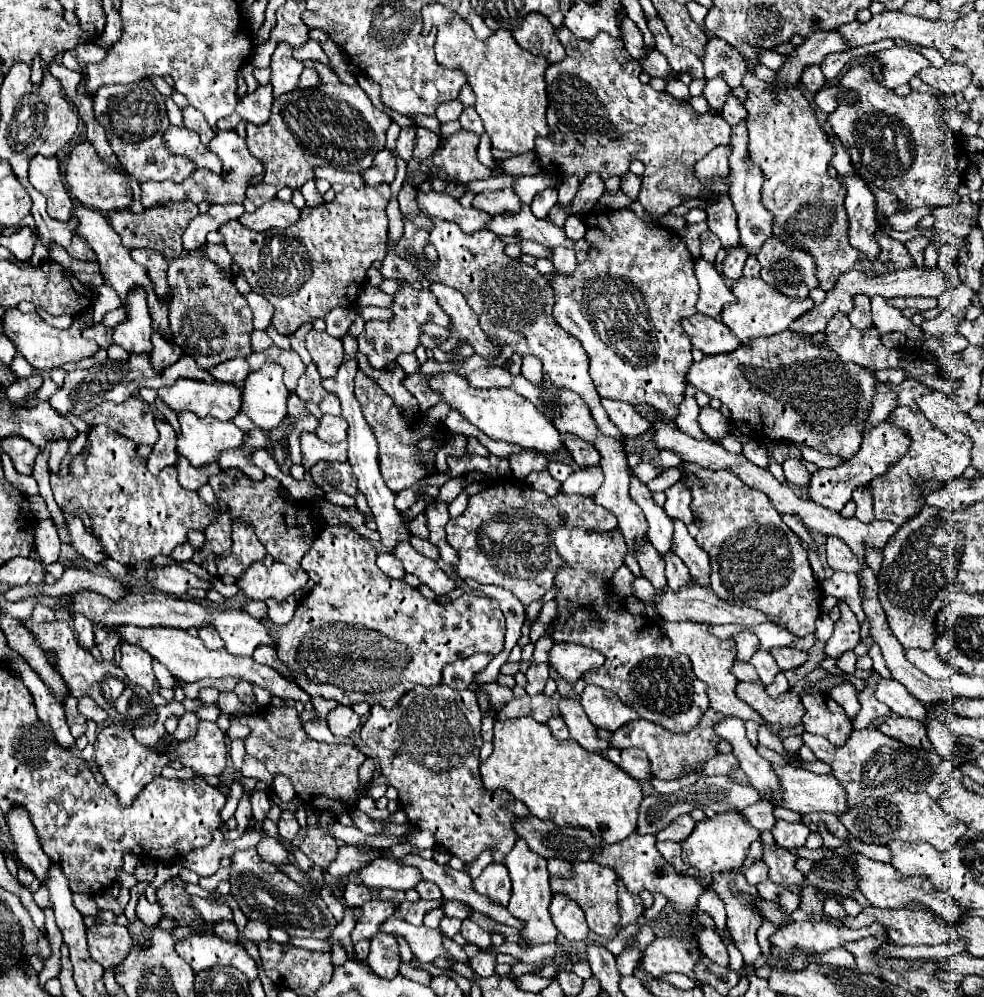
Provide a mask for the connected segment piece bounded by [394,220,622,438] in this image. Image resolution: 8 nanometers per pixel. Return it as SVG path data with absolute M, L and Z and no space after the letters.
M404 220L404 234L394 244L394 252L404 258L404 254L424 252L428 244L432 244L438 252L436 264L428 270L428 282L448 284L462 292L468 306L480 314L480 324L494 344L508 344L520 356L532 354L540 358L544 364L544 380L552 386L548 388L550 394L558 392L560 388L570 388L578 392L588 404L594 420L598 422L600 432L622 438L620 430L614 428L600 404L600 396L588 374L588 354L574 336L568 336L568 332L564 332L556 324L552 316L554 294L548 278L542 276L534 266L520 262L520 258L508 258L504 254L506 246L494 232L484 230L476 234L466 234L460 232L456 224L434 224L430 230L422 230L416 228L416 224L408 224L408 220Z

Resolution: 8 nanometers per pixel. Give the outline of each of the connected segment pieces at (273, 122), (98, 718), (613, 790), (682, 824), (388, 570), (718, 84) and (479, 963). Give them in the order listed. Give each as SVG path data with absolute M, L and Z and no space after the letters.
M320 84L316 88L308 90L294 90L288 94L282 94L280 98L274 100L272 106L272 116L266 124L256 126L256 124L246 124L246 144L251 154L262 161L264 165L264 176L262 182L248 186L246 196L252 200L256 206L274 200L276 192L284 186L298 190L306 180L314 178L314 168L316 166L330 166L330 168L340 168L346 172L362 172L366 170L376 152L380 152L386 146L386 130L390 126L390 116L382 110L378 110L366 92L354 84Z
M88 696L80 698L78 710L80 710L80 714L84 714L88 720L94 720L96 724L102 724L102 722L108 720L108 714L106 714L106 712L104 712L104 710L94 702L94 700L90 700Z
M532 718L496 720L492 744L494 752L480 766L488 790L504 788L522 800L534 816L550 818L560 826L586 828L608 844L622 842L636 830L642 786L610 760L584 752L574 740L556 740L546 724Z
M690 814L678 816L664 830L660 830L660 834L656 834L656 840L676 840L676 842L682 842L694 830L694 826L696 826L696 822L692 820Z
M378 554L378 568L390 578L404 578L404 566L394 554Z
M712 78L706 80L706 88L704 88L704 96L708 100L708 104L714 110L720 110L726 104L726 98L730 94L730 86L722 80L722 78Z
M478 952L472 960L470 960L470 966L472 970L478 974L478 976L492 976L494 974L494 954L486 954L486 952Z

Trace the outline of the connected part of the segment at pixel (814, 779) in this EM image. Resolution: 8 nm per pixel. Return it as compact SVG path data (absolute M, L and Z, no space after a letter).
M772 764L772 770L776 772L782 788L782 800L780 806L800 812L800 814L810 814L810 812L832 812L836 816L848 812L846 806L846 792L842 784L832 776L832 774L814 774L806 768L794 768L790 764Z

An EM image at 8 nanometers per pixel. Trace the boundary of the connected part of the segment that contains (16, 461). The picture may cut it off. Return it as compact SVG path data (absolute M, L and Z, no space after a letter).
M8 436L8 438L2 440L2 448L10 456L16 472L32 474L34 460L36 460L36 456L40 452L34 444L30 444L28 440L24 440L20 436Z

